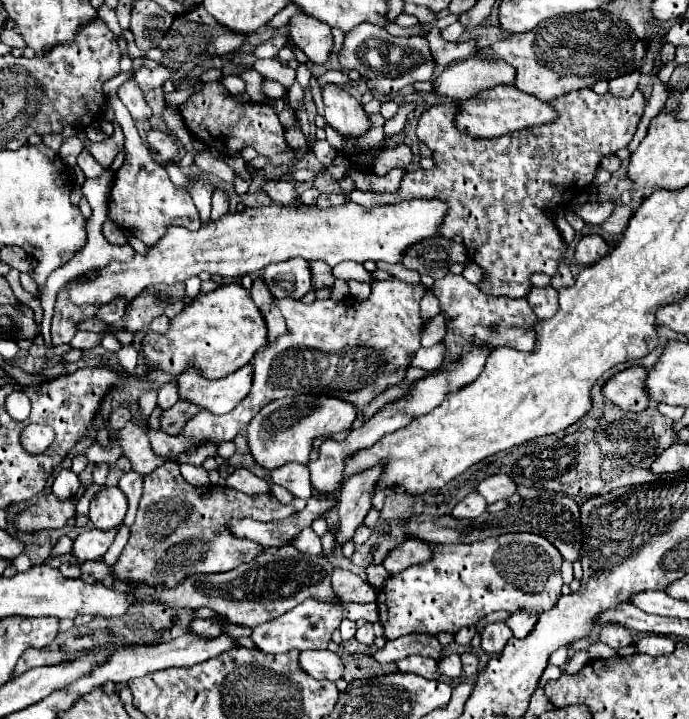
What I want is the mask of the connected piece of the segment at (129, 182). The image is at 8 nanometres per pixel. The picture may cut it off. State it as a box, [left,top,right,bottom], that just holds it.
[109,97,199,247]

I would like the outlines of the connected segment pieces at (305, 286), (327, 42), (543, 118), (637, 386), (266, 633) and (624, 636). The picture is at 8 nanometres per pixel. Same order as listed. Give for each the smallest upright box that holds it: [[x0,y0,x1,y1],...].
[[261,259,313,299],[289,13,333,63],[457,85,557,137],[603,367,649,411],[251,599,343,653],[599,623,633,649]]

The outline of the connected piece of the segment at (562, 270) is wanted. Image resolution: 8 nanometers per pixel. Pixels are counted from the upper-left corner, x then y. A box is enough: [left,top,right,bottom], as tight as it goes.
[551,263,575,289]

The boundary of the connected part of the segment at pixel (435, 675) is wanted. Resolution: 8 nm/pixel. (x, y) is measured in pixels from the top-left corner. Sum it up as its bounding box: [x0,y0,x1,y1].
[395,657,443,679]

